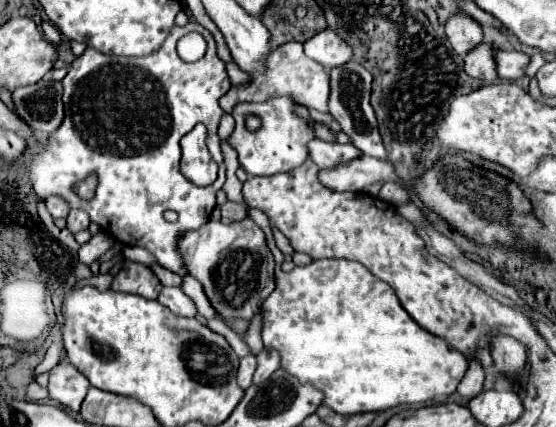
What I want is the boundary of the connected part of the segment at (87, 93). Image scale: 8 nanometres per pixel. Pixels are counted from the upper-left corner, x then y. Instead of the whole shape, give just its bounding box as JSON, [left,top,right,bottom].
[28,22,232,276]

